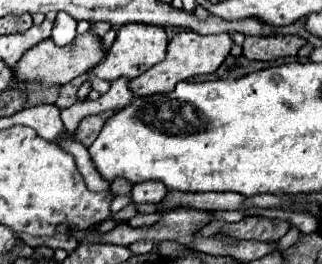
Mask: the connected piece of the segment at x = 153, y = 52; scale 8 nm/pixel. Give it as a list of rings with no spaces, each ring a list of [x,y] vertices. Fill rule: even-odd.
[[[125,24],[119,28],[117,38],[113,42],[113,46],[109,48],[107,56],[93,68],[93,74],[101,80],[113,82],[117,78],[127,78],[133,80],[139,74],[143,74],[145,70],[149,70],[151,66],[155,66],[157,62],[161,62],[167,54],[167,36],[165,30],[161,26],[149,26],[149,24]]]

